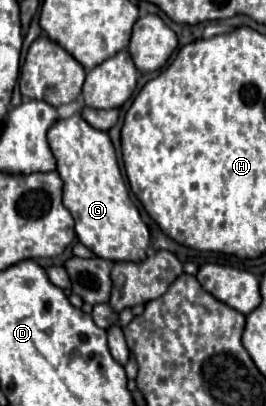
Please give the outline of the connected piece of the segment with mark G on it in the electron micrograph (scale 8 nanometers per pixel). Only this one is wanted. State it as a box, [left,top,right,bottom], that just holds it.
[48,112,150,262]

